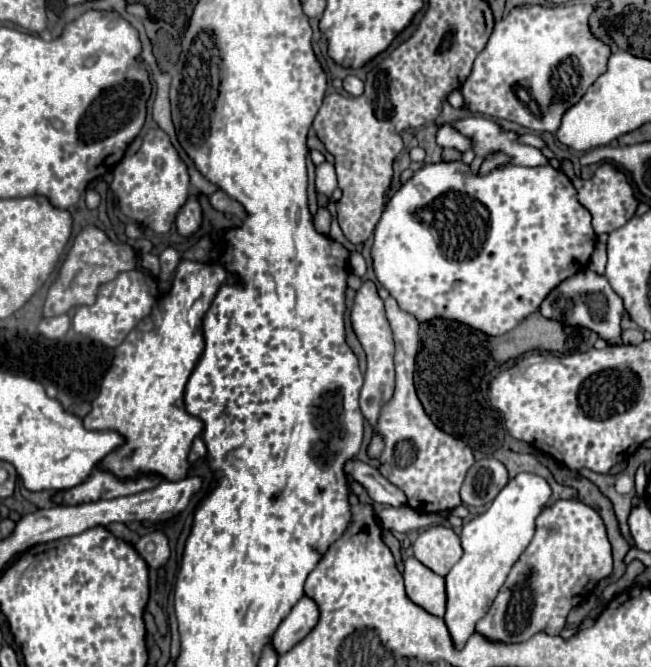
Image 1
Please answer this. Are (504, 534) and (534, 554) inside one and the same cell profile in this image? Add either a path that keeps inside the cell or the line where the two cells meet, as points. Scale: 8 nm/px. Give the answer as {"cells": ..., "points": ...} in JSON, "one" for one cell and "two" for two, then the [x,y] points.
{"cells":"two","points":[[504,582],[512,566],[518,561],[522,552],[528,547],[528,544],[530,544],[531,539],[534,537],[535,523],[542,512]]}

